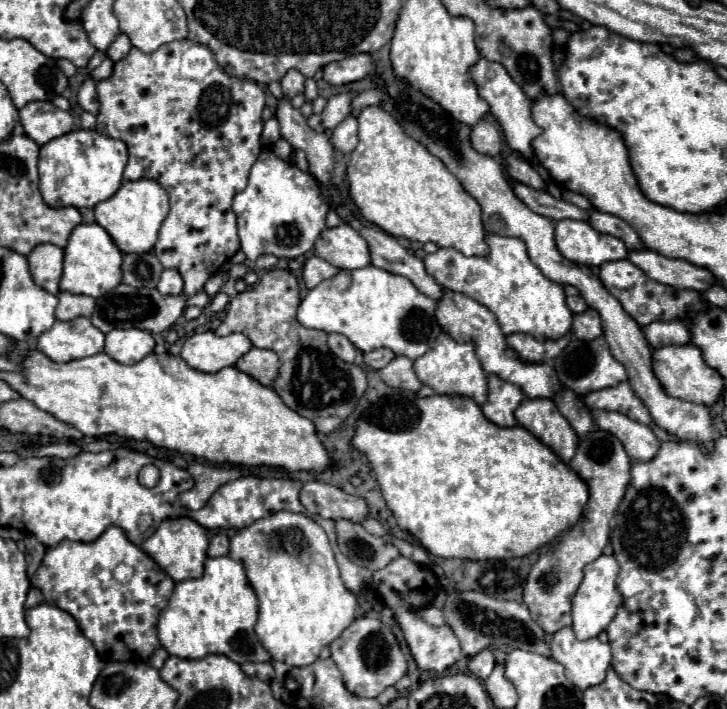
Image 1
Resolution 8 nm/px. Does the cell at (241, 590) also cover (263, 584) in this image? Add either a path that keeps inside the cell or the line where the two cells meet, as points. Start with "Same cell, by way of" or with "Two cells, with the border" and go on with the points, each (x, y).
Two cells, with the border (228, 556), (242, 562), (245, 566), (248, 580), (256, 593), (259, 612), (255, 625), (255, 635), (258, 635), (261, 642)

